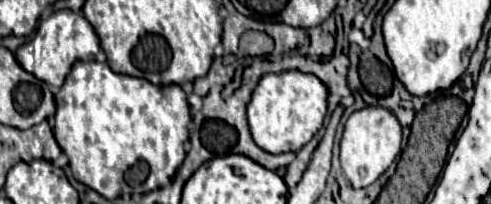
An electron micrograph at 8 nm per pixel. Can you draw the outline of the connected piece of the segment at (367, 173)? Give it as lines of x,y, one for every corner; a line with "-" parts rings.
364,106
350,114
350,118
344,124
344,136
340,142
340,162
346,178
356,188
370,186
376,182
388,166
396,160
400,154
402,144
402,124
390,110
382,110
382,106

